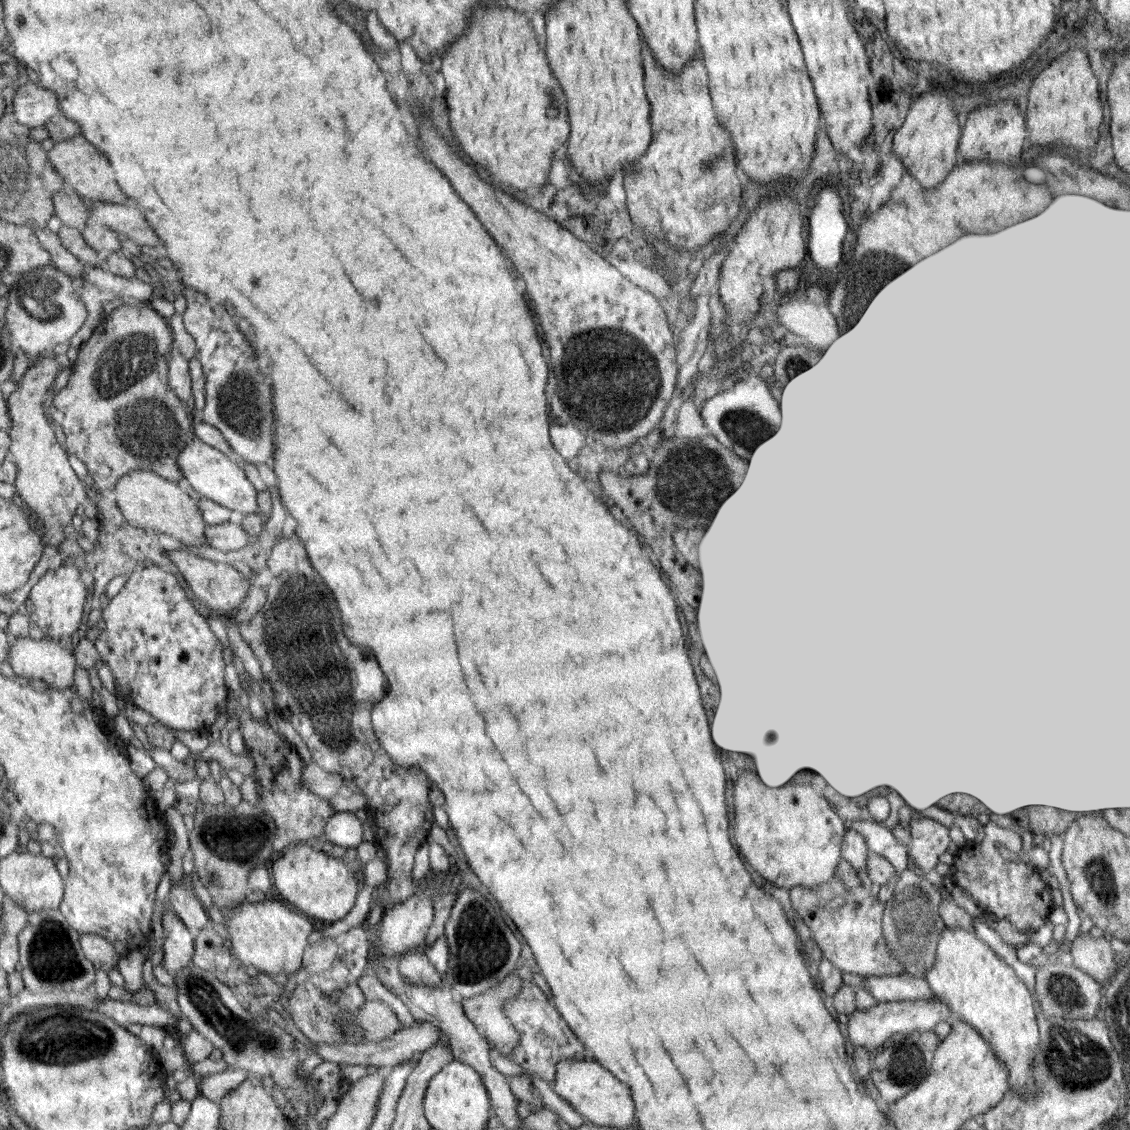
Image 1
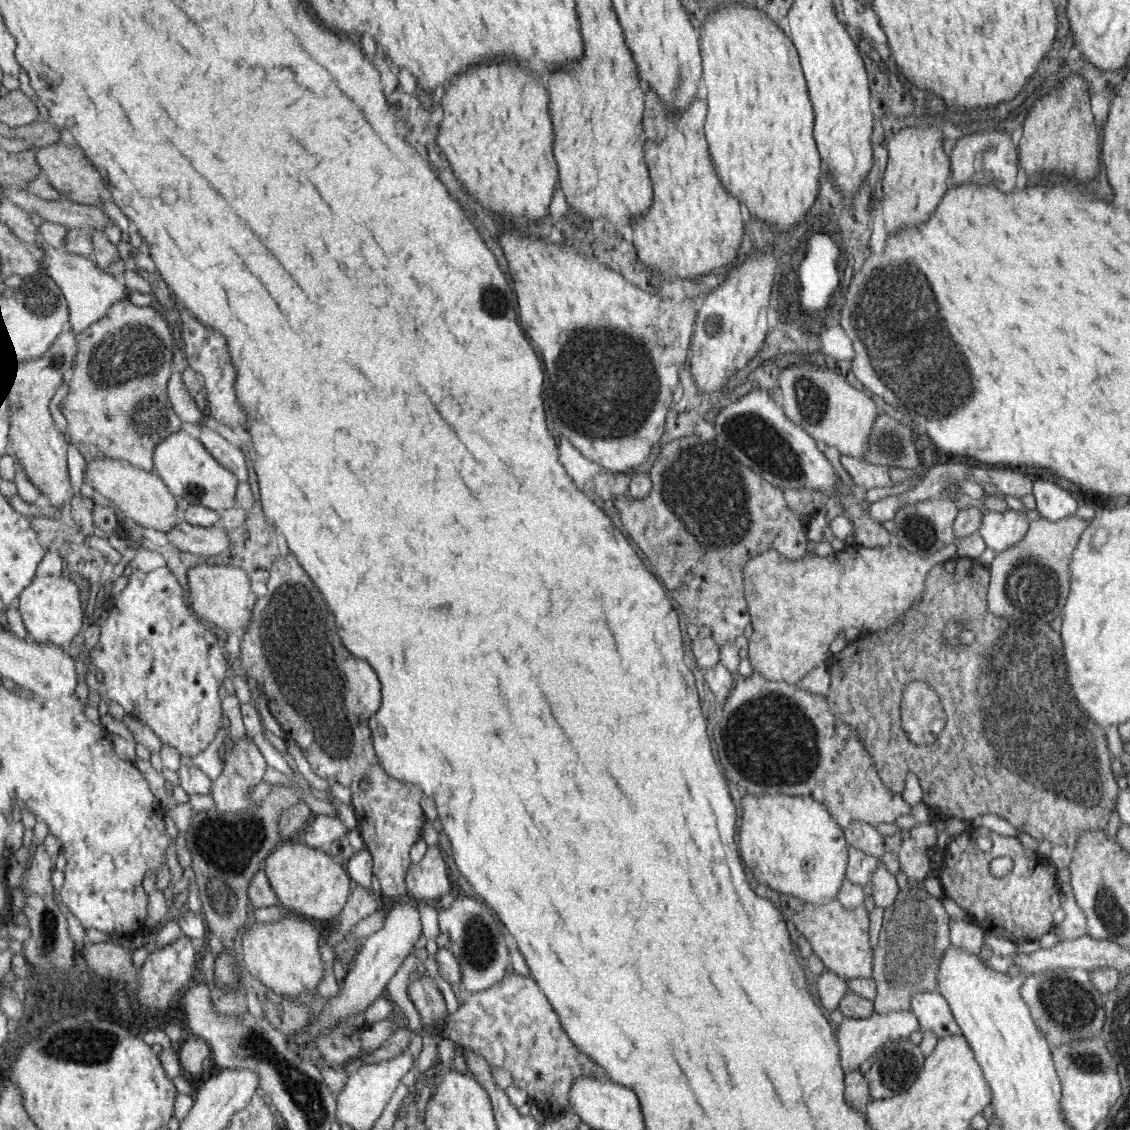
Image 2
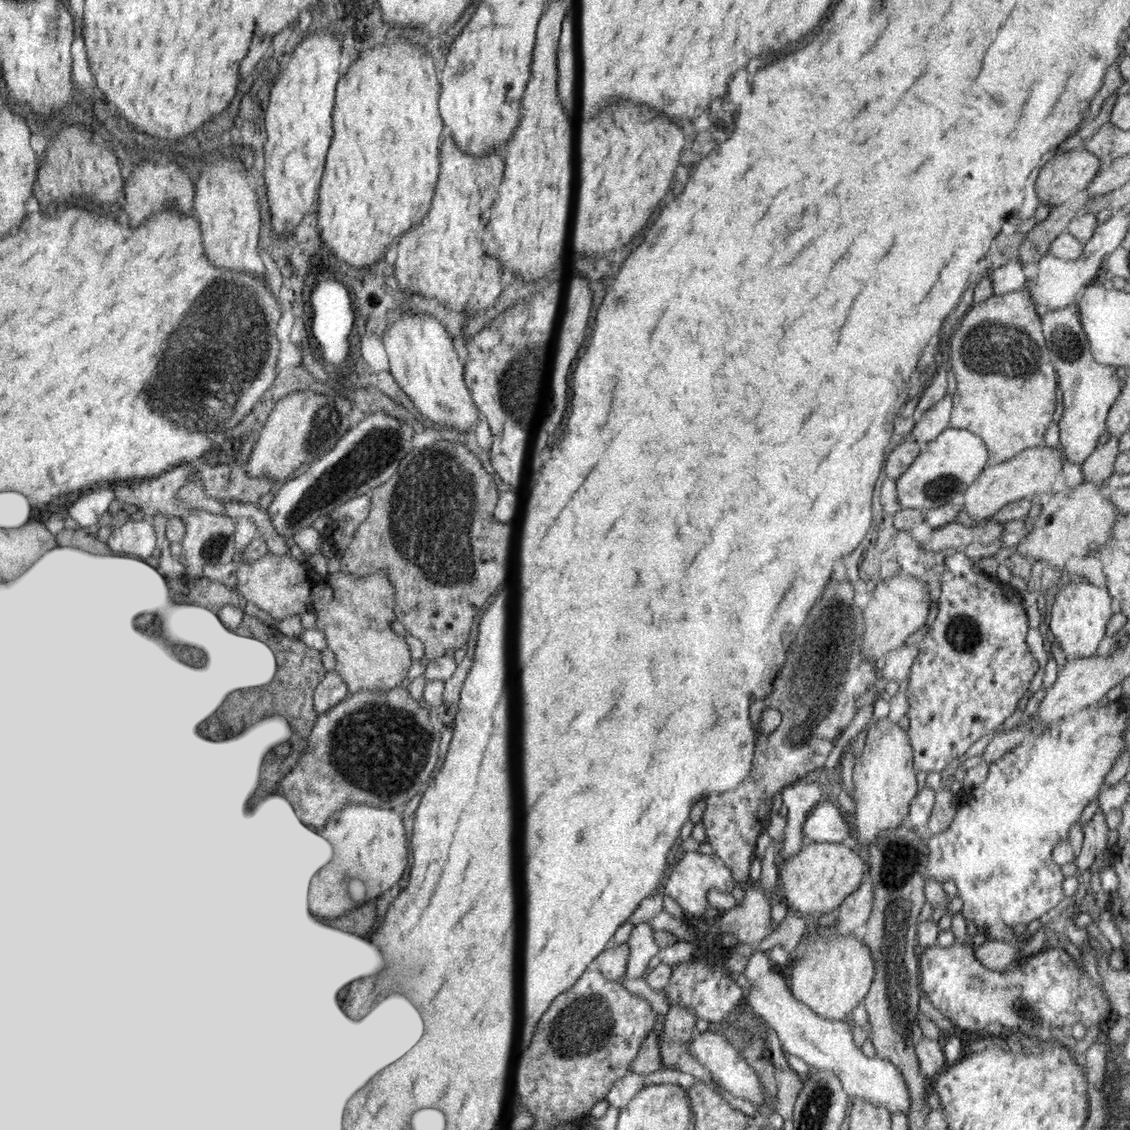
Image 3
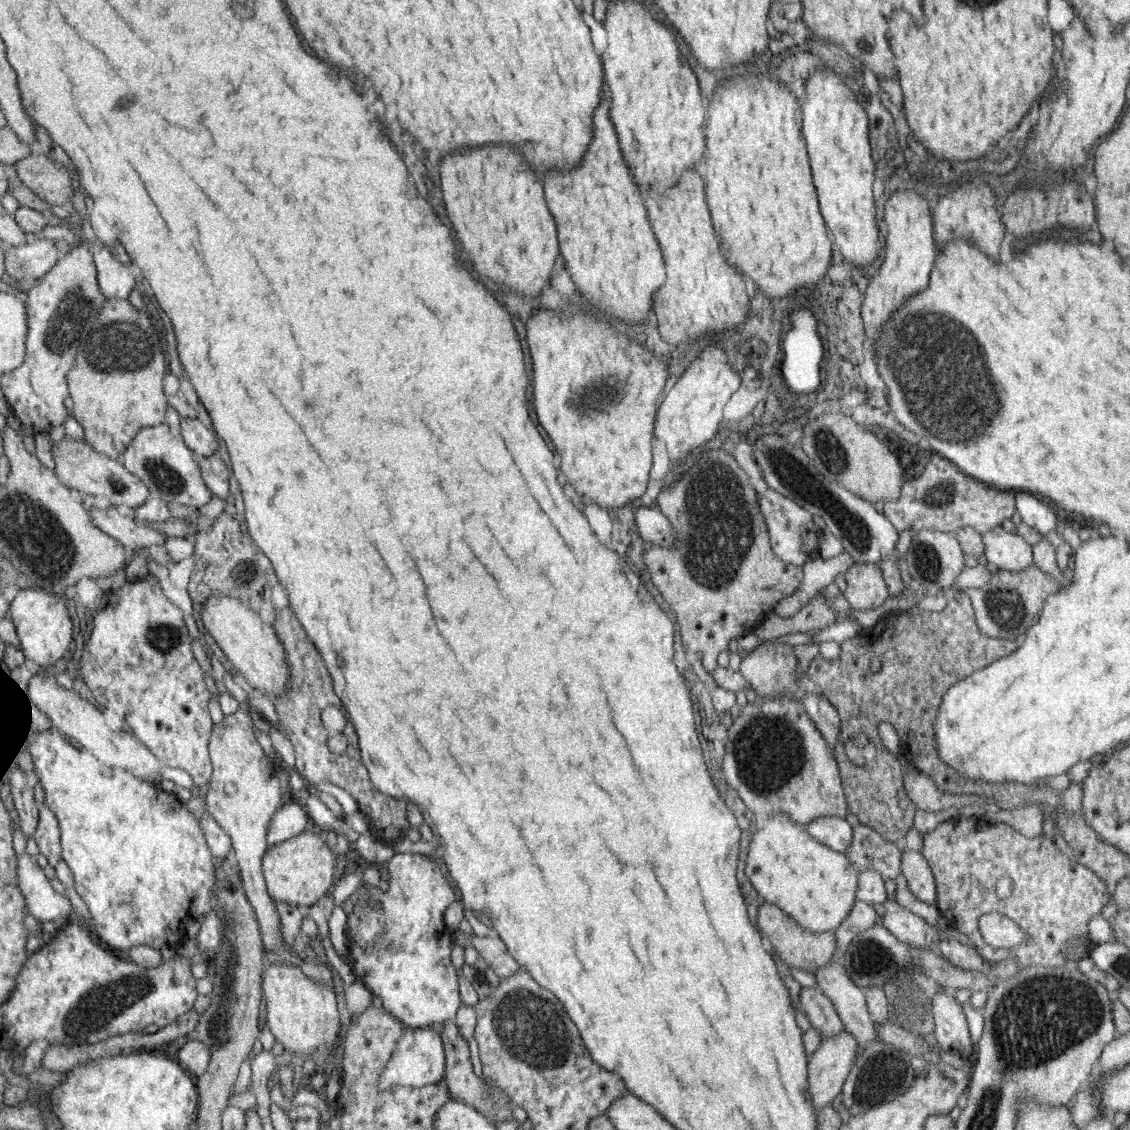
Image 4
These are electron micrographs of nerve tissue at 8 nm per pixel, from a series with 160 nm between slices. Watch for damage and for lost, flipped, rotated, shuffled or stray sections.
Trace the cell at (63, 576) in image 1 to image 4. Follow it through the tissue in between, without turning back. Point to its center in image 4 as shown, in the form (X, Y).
(44, 630)

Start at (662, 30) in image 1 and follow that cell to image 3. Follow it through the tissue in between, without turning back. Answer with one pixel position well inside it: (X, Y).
(488, 73)

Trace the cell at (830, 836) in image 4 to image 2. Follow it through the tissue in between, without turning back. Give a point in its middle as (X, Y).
(864, 837)

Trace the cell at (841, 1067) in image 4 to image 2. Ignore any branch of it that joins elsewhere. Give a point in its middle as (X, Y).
(857, 1039)

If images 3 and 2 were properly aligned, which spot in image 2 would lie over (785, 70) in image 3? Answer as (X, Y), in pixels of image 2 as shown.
(336, 71)

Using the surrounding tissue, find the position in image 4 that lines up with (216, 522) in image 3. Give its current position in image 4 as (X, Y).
(922, 521)

